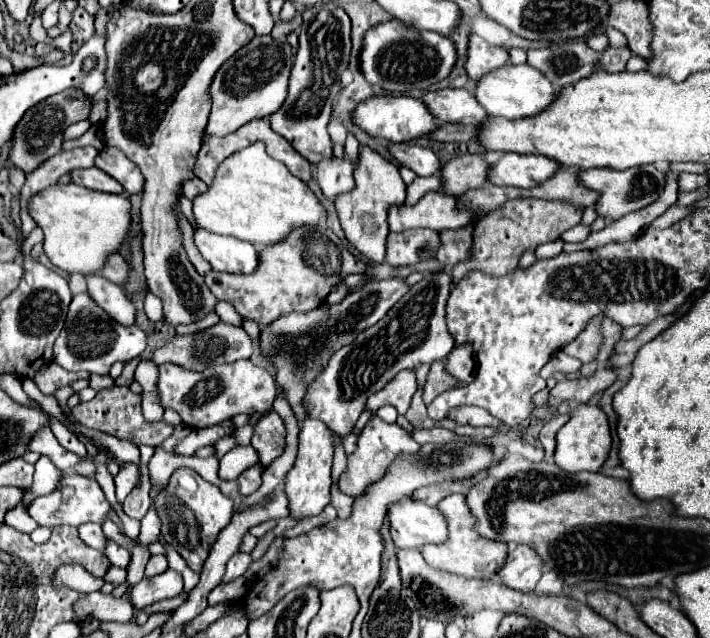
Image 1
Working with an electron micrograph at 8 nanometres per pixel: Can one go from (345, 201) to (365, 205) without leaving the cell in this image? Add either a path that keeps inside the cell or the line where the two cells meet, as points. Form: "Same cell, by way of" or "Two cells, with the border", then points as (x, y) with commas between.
Same cell, by way of (355, 201)

